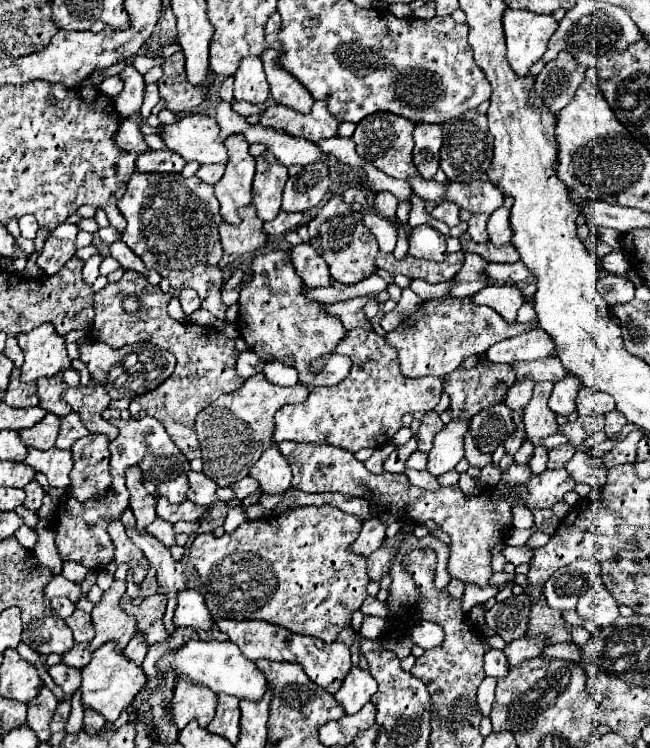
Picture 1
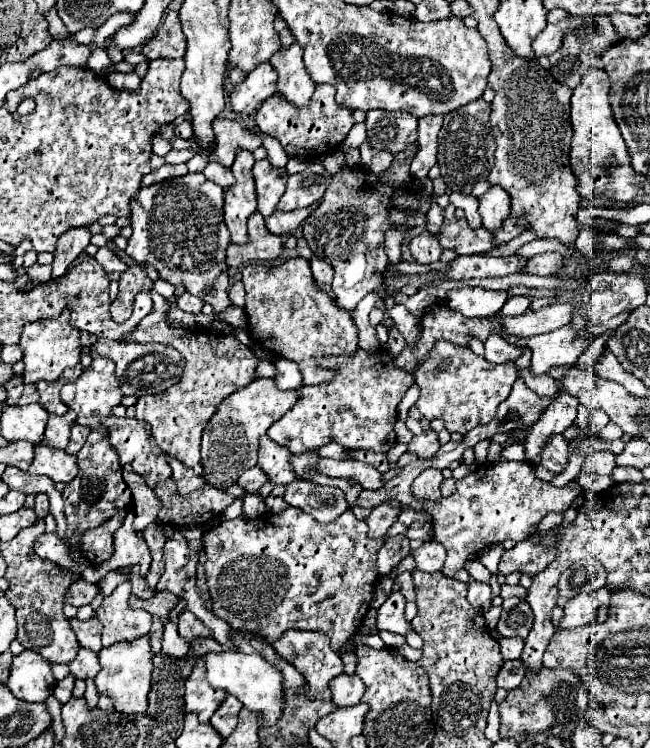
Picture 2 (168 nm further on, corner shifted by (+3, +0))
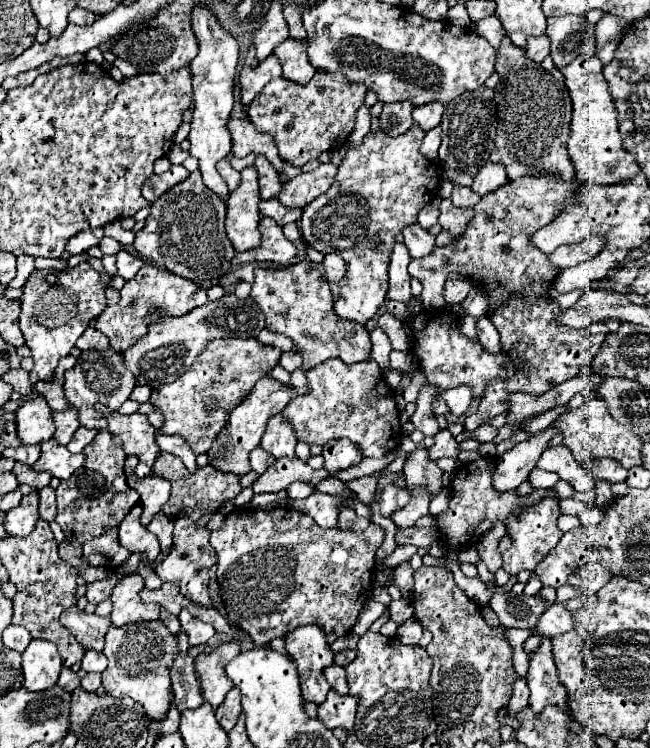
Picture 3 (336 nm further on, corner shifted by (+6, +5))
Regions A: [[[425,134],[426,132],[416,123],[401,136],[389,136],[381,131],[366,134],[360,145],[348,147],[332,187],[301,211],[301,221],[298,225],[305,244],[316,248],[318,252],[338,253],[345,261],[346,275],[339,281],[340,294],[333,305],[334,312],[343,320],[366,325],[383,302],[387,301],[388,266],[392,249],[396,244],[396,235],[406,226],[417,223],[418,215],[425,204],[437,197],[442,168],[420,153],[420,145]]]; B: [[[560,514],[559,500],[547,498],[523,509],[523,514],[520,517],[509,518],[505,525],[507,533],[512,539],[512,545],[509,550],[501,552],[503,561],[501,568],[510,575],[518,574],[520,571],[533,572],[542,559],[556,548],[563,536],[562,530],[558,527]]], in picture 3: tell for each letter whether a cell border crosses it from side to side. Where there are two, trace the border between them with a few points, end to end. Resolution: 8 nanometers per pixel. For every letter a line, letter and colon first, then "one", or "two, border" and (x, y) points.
A: one
B: one

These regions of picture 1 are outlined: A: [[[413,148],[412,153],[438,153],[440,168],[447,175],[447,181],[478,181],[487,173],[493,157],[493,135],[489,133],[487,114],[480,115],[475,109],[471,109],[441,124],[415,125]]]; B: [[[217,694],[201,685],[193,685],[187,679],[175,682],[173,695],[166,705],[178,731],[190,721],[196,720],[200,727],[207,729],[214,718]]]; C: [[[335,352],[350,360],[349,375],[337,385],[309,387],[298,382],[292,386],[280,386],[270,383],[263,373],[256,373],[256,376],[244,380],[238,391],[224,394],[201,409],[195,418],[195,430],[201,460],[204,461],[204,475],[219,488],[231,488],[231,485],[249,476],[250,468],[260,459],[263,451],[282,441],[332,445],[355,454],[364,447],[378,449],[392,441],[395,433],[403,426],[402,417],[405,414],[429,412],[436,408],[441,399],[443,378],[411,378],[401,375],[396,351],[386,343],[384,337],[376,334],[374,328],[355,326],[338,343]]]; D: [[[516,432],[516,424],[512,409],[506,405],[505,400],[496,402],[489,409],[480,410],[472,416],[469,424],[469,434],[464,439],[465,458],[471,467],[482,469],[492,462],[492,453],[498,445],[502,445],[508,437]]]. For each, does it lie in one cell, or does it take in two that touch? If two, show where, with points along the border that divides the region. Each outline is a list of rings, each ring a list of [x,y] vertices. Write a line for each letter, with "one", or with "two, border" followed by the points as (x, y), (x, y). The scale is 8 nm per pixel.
A: two, border (441, 124), (442, 141), (439, 148), (440, 154)
B: one
C: two, border (310, 387), (304, 400), (284, 404), (274, 414), (273, 440), (275, 443)
D: two, border (469, 434), (482, 452), (491, 454)

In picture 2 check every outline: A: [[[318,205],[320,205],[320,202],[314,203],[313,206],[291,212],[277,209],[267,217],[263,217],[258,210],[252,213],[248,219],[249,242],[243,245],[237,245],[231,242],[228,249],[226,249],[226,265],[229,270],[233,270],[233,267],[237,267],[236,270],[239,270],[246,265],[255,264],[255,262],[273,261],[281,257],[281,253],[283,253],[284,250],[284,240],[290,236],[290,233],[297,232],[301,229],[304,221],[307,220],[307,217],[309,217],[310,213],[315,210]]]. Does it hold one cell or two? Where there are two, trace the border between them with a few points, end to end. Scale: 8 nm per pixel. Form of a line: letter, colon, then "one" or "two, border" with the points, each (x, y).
A: two, border (264, 217), (264, 225), (273, 234), (279, 234), (284, 239)

